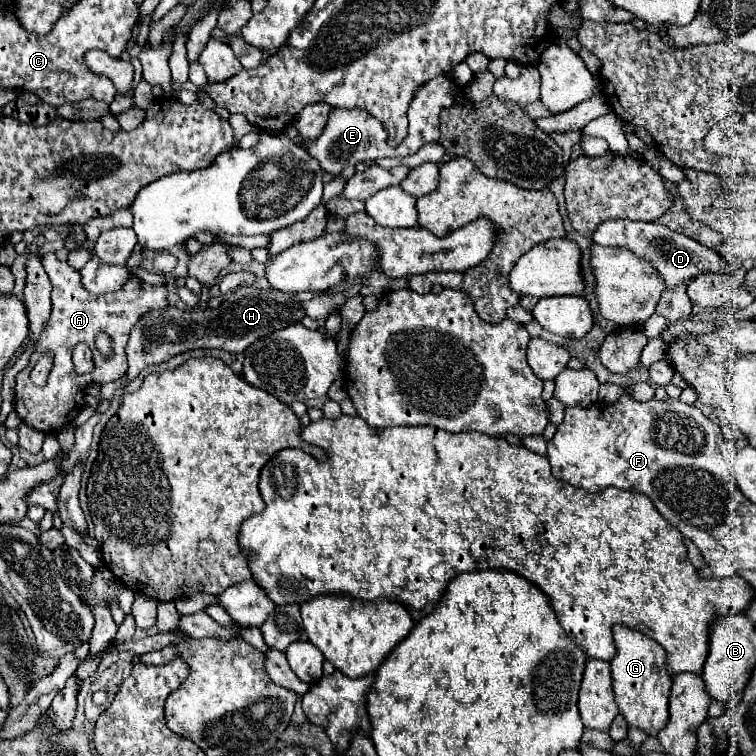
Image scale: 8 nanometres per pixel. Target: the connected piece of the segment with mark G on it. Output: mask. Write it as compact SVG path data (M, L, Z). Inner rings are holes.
M614 626L614 642L618 652L610 664L612 664L614 696L620 714L626 718L628 726L636 726L644 730L648 736L656 736L668 722L668 696L670 696L672 676L664 666L666 652L658 642L628 626Z

